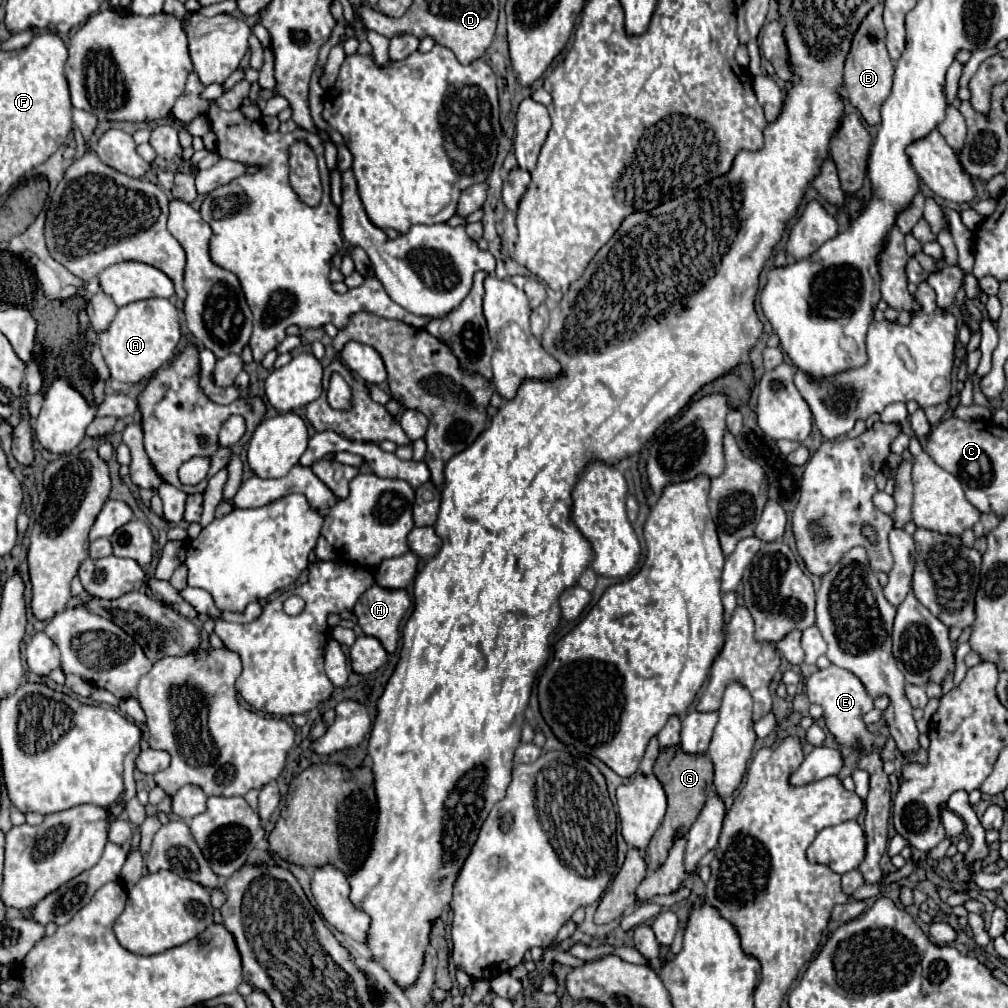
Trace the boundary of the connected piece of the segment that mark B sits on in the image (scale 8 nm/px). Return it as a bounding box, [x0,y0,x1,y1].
[844,4,894,126]

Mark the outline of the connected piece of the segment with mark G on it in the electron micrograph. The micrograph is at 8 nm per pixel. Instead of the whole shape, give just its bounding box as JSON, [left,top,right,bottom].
[644,748,714,870]

